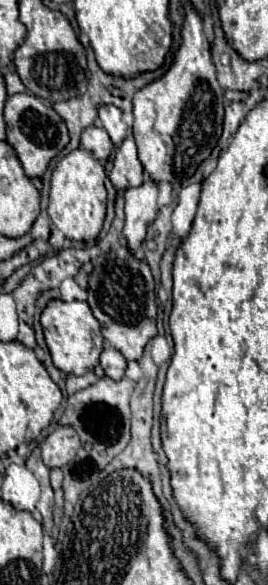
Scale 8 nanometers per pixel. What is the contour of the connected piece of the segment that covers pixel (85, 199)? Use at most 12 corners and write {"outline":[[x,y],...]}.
{"outline":[[82,148],[52,170],[48,214],[72,240],[106,216],[106,172]]}

